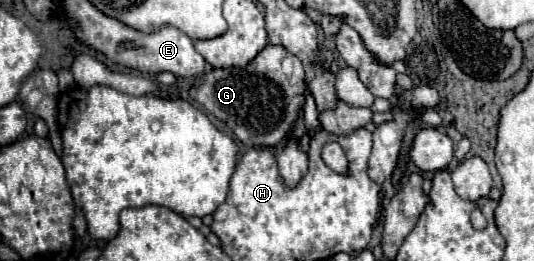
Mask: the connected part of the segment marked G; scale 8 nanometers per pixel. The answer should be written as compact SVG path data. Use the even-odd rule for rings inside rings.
M266 45L246 67L212 69L190 95L216 119L224 121L246 145L274 147L290 133L298 111L304 105L304 67L284 47Z

